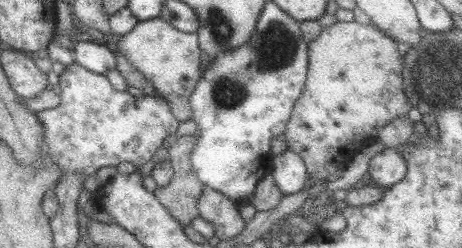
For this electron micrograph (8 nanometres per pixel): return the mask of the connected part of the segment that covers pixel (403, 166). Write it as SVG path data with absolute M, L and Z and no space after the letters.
M385 148L371 158L368 173L376 185L389 187L406 176L407 164L395 148Z

